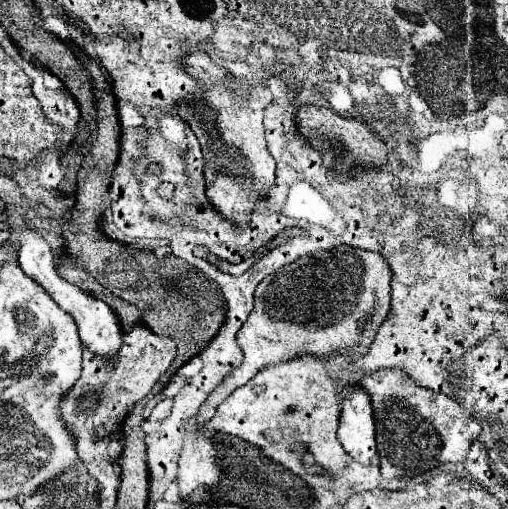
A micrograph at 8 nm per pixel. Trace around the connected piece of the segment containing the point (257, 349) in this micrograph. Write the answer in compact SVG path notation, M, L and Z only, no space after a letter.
M341 244L335 250L301 256L263 280L255 290L253 312L237 334L245 360L209 394L199 410L197 430L215 414L221 400L269 364L289 360L297 354L329 356L333 352L347 352L351 360L363 356L389 312L391 278L391 268L379 252Z

